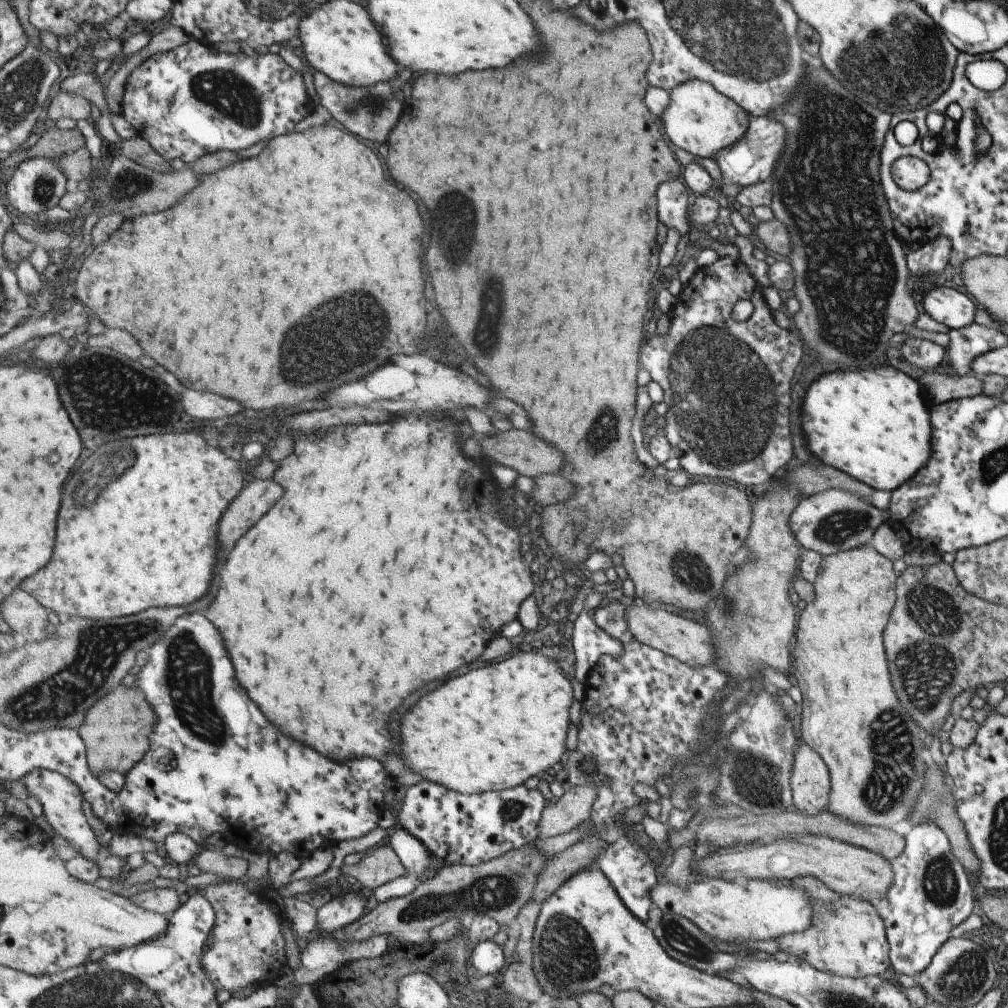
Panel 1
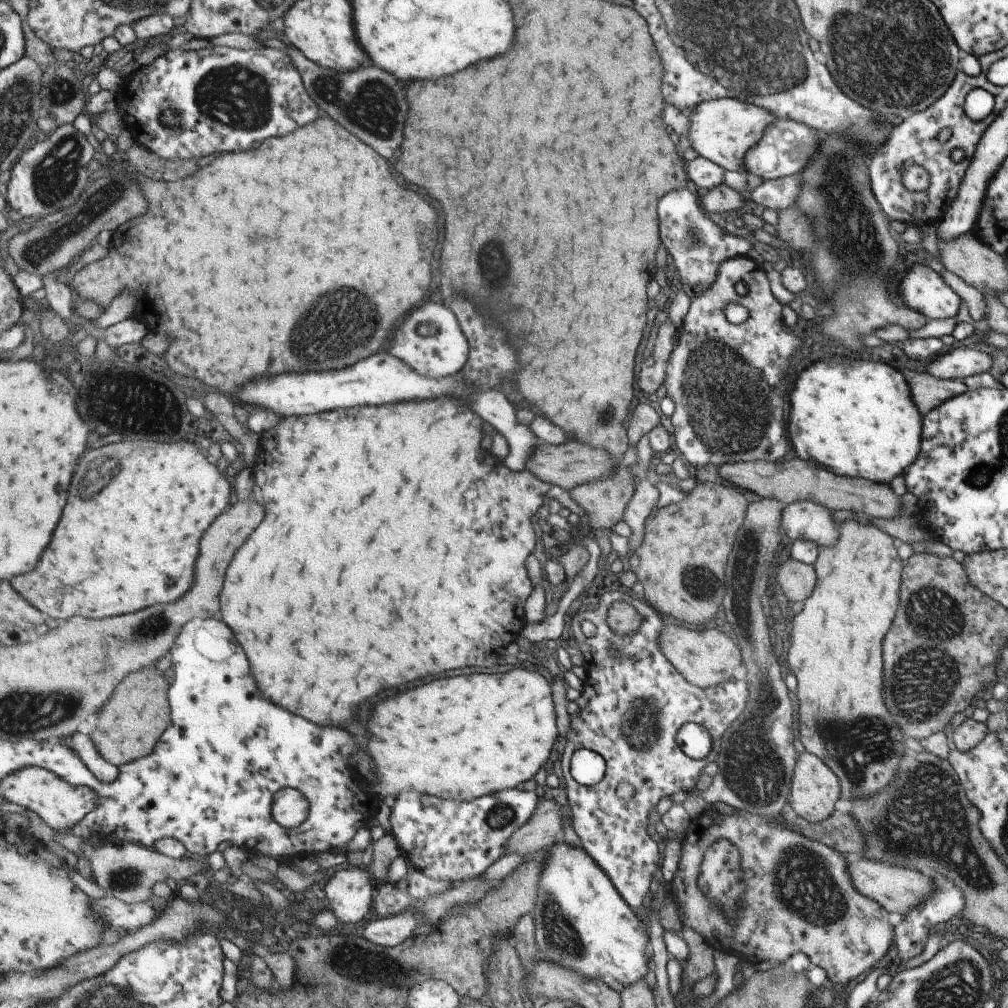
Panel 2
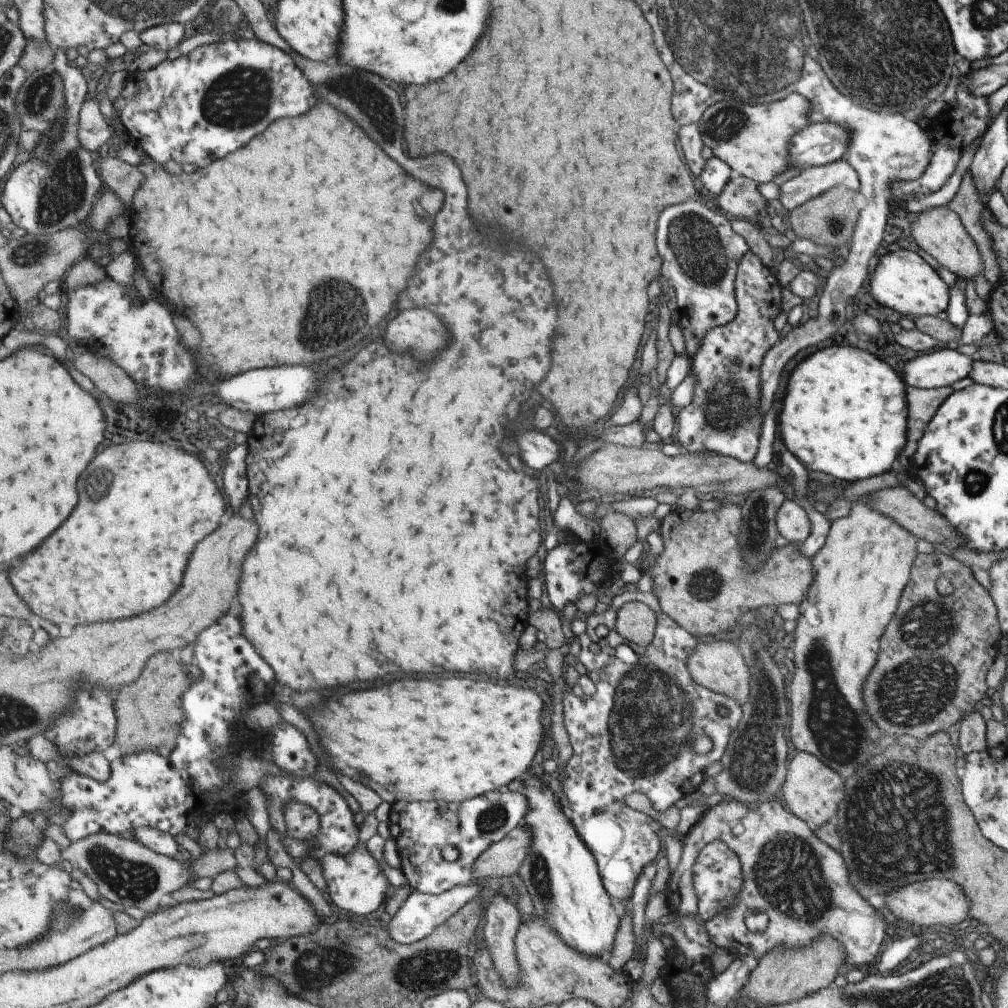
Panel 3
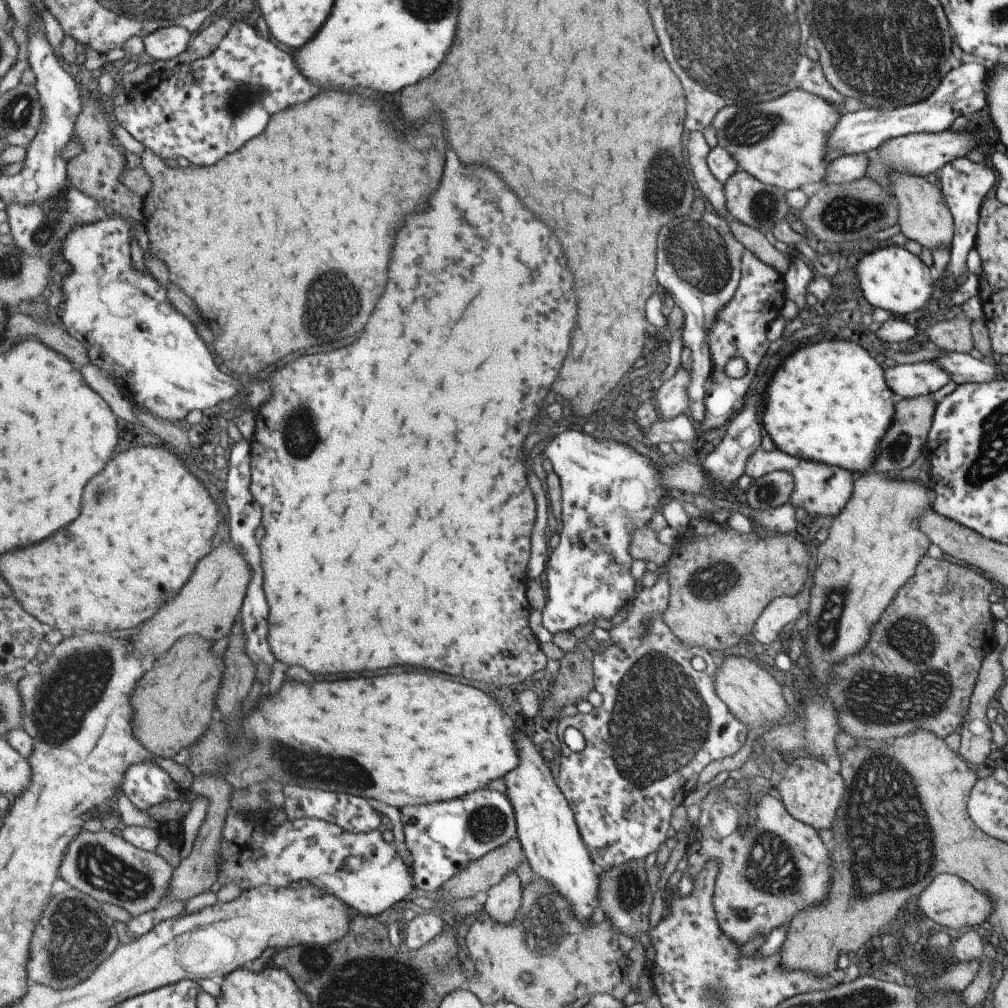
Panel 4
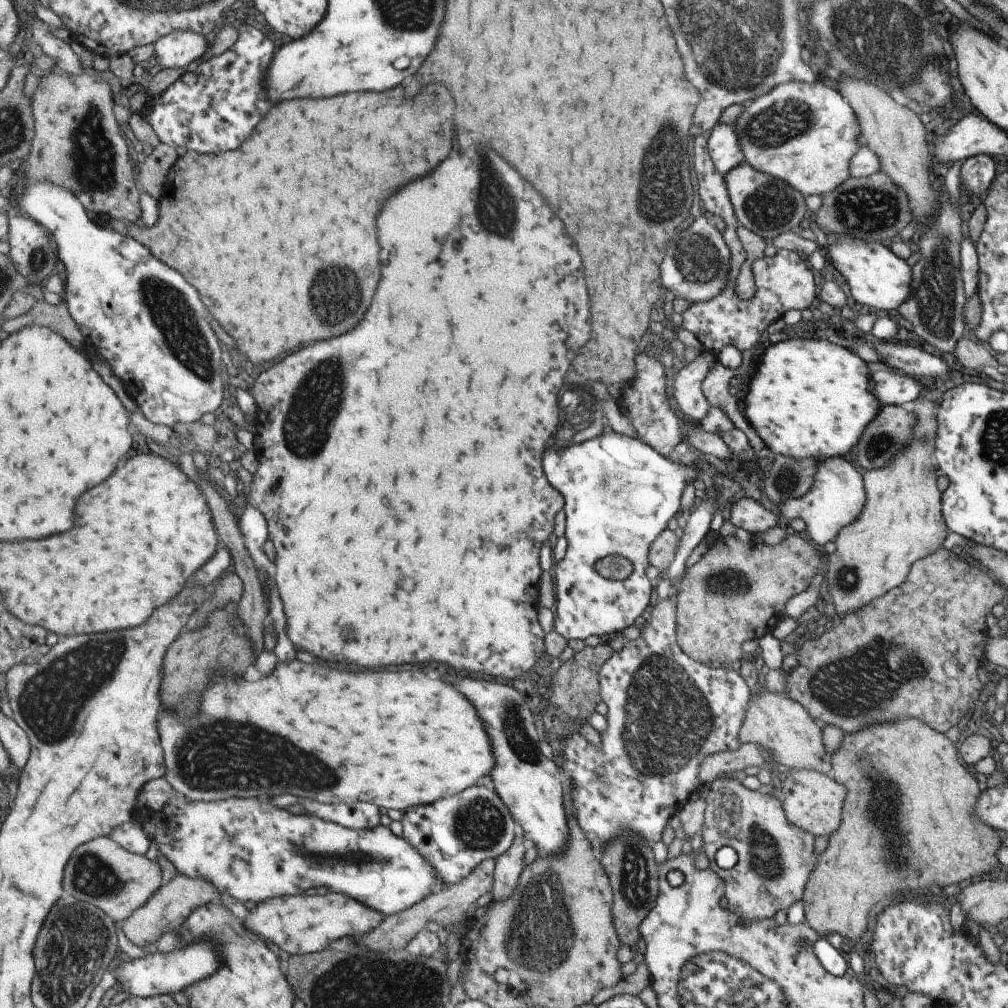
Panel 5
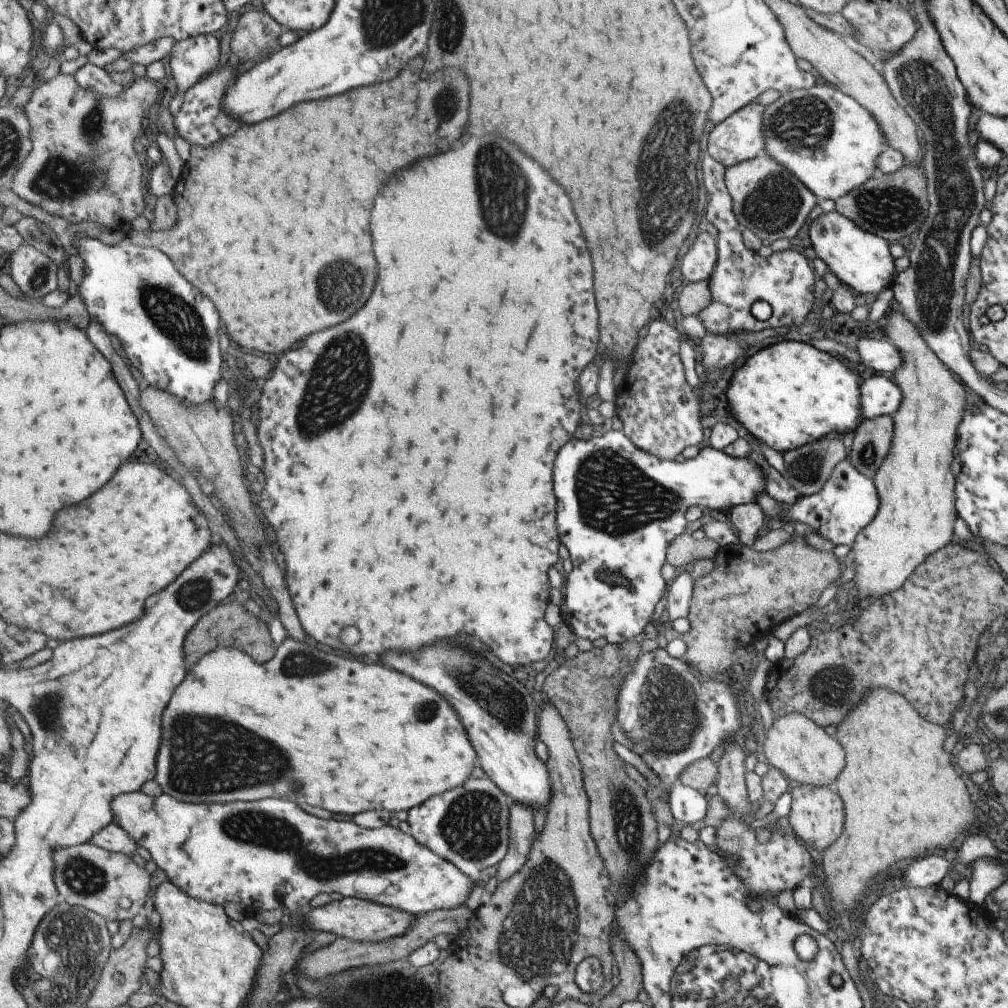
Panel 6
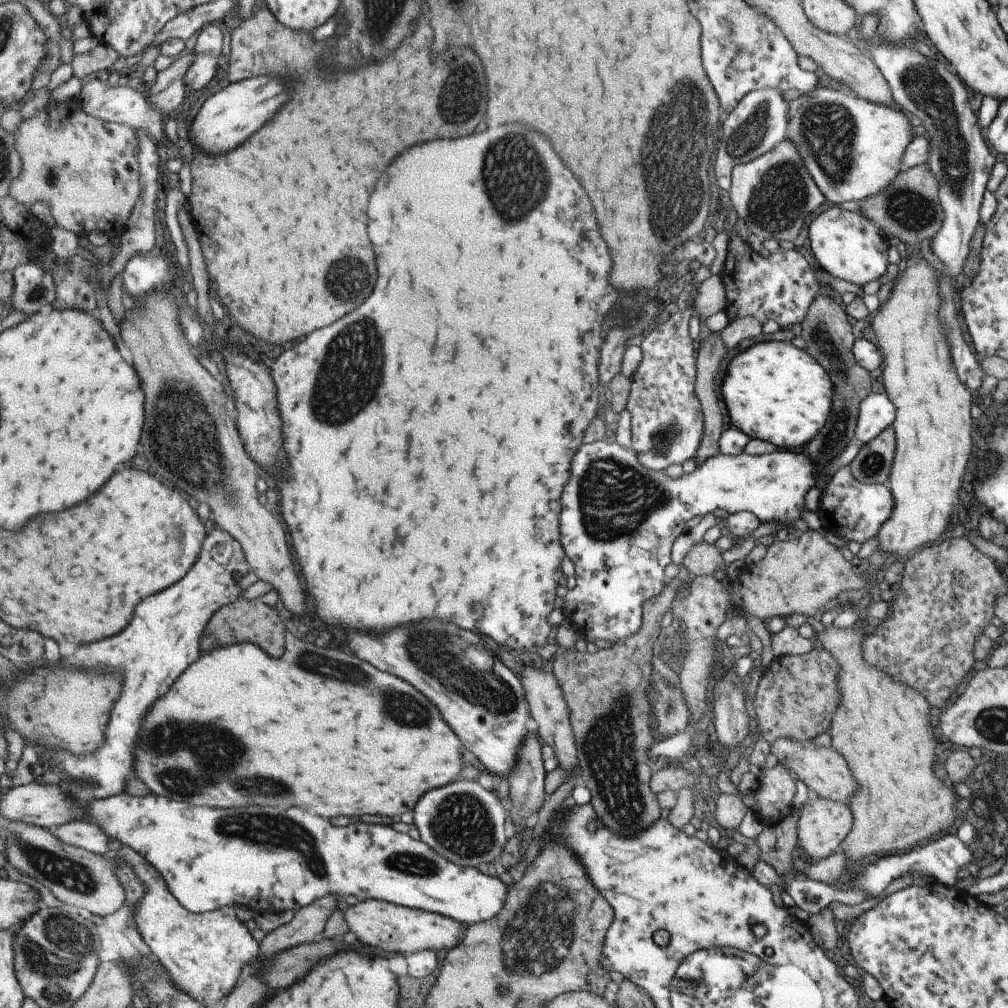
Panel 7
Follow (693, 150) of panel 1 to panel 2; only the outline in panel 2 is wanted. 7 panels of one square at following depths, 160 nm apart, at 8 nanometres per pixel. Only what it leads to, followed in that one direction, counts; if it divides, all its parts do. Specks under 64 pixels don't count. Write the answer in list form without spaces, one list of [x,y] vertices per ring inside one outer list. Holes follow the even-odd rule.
[[[736,97],[703,101],[687,113],[688,140],[699,157],[718,164],[723,170],[744,170],[744,154],[759,142],[767,125],[777,120],[766,108],[747,104]]]

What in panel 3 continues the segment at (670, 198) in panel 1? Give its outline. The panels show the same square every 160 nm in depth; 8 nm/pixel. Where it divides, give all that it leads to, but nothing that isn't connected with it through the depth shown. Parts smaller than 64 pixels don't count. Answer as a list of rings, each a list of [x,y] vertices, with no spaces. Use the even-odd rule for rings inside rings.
[[[703,197],[686,199],[677,206],[667,206],[657,220],[657,252],[665,264],[661,264],[661,276],[669,282],[675,293],[677,327],[685,339],[685,353],[691,360],[699,346],[699,336],[709,328],[724,326],[733,320],[738,311],[737,298],[733,294],[733,281],[739,258],[749,252],[747,242],[730,228],[729,218],[720,211],[709,210]]]

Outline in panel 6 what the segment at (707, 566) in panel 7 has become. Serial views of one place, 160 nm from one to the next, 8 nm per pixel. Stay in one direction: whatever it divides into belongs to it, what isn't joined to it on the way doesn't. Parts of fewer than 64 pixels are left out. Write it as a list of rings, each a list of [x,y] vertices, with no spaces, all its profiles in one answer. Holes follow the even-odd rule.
[[[681,533],[669,543],[668,561],[677,571],[682,571],[701,558],[713,560],[719,550],[721,548],[714,540],[695,540],[691,535]]]

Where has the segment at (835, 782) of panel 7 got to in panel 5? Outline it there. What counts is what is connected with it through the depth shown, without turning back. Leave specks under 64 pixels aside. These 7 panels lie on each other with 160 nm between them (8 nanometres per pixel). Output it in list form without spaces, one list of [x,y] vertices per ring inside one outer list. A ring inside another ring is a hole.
[[[759,679],[750,682],[751,694],[743,722],[738,732],[738,742],[753,742],[771,752],[772,762],[781,770],[809,769],[824,775],[831,773],[831,754],[825,751],[821,741],[822,730],[798,702],[785,694],[765,690]]]

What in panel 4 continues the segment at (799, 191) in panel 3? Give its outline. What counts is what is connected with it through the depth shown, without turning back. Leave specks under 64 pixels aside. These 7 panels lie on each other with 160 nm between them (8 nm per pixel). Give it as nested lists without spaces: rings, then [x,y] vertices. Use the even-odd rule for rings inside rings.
[[[867,153],[846,154],[835,158],[829,162],[824,180],[819,185],[850,183],[865,176],[869,155]]]

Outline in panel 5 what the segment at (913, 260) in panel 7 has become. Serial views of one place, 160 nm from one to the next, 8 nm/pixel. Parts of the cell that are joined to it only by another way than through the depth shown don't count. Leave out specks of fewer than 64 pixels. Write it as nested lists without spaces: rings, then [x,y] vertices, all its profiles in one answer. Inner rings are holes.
[[[928,382],[927,388],[913,401],[914,425],[909,442],[883,468],[862,474],[866,501],[861,514],[837,533],[835,551],[824,555],[821,601],[829,602],[838,615],[856,611],[899,586],[910,566],[941,547],[949,533],[941,514],[933,456],[940,394]]]

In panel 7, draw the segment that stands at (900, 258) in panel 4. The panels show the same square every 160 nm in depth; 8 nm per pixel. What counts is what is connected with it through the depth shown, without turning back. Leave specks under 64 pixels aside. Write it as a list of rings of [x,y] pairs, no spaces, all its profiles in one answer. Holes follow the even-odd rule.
[[[834,205],[814,218],[808,226],[809,248],[817,260],[818,270],[825,271],[831,277],[839,280],[844,280],[850,283],[855,283],[857,286],[862,286],[869,280],[877,280],[879,276],[885,273],[887,262],[887,248],[890,244],[880,230],[867,218],[861,216],[859,212],[843,210],[841,207]]]

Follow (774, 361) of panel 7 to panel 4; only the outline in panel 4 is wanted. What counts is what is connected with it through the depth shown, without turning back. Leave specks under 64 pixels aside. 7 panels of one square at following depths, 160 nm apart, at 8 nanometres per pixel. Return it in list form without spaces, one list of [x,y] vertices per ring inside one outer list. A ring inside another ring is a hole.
[[[821,340],[814,344],[806,345],[804,348],[799,348],[784,358],[783,362],[778,366],[779,368],[773,372],[769,382],[767,382],[767,388],[764,389],[764,403],[761,409],[761,418],[759,418],[763,433],[769,435],[771,442],[775,445],[774,448],[798,459],[842,468],[851,474],[854,472],[860,475],[863,474],[862,472],[867,470],[867,467],[871,467],[870,464],[878,451],[879,439],[884,437],[892,423],[893,405],[897,400],[885,384],[884,370],[857,343],[851,344],[851,342],[841,342],[841,340]]]

